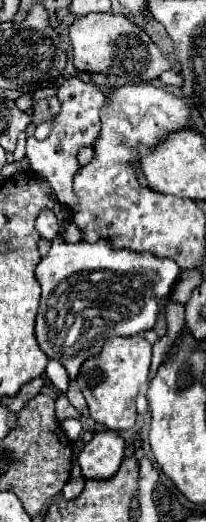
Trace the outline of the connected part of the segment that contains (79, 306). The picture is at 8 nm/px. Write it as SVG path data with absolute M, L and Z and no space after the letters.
M60 236L52 240L52 248L46 258L36 266L36 280L42 288L42 298L36 314L36 340L40 350L48 358L60 360L70 380L76 378L82 362L102 350L102 344L114 336L136 336L152 330L156 322L156 300L166 298L180 274L176 262L164 258L158 260L152 254L136 254L130 250L114 250L106 240L94 244L78 242L64 244Z

